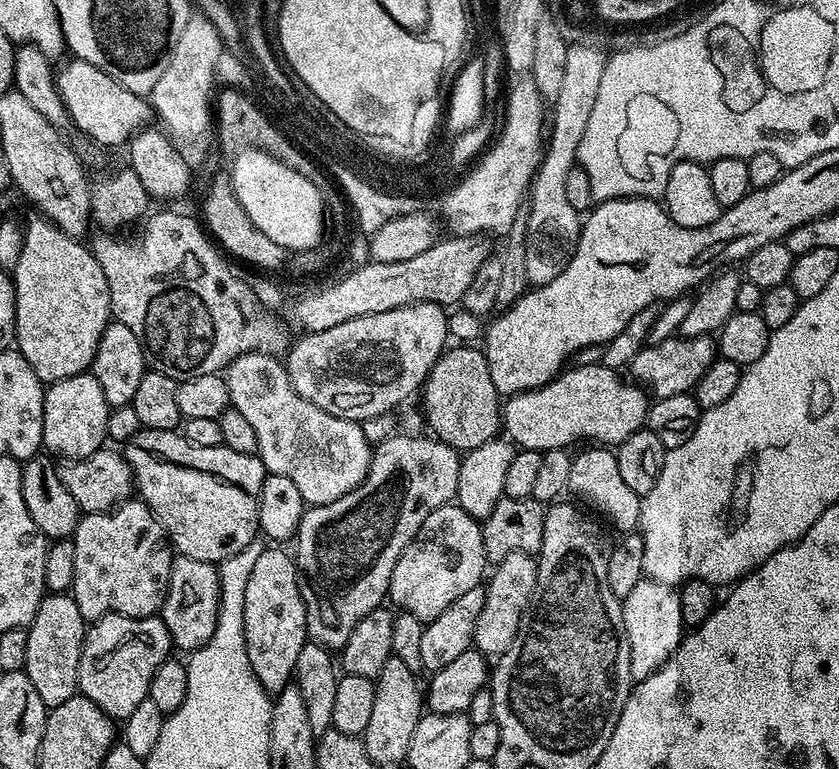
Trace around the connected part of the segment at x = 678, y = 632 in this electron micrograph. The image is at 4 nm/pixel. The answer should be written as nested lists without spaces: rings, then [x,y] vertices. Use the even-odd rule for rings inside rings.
[[[641,578],[638,586],[634,586],[634,590],[623,597],[622,603],[626,638],[630,642],[630,674],[633,681],[639,682],[657,672],[676,653],[676,648],[685,635],[680,593],[671,584]]]

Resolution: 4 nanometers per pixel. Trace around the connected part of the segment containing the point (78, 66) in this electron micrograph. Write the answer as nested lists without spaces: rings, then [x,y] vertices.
[[[75,58],[69,59],[69,64],[64,64],[55,73],[56,86],[60,91],[62,102],[68,111],[69,121],[80,132],[85,132],[92,140],[97,140],[100,144],[120,144],[131,140],[133,133],[145,127],[150,120],[150,104],[144,96],[135,96],[126,86],[122,86],[110,74],[106,74],[102,70],[98,70],[98,66],[94,66],[85,60]]]

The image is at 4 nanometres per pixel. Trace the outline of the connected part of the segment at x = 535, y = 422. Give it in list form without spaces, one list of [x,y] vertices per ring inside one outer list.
[[[597,362],[597,364],[580,364],[577,368],[571,368],[571,366],[565,367],[560,375],[555,376],[549,384],[541,385],[540,388],[531,388],[525,392],[511,393],[502,404],[502,428],[506,433],[507,439],[511,440],[517,449],[525,448],[526,450],[534,450],[541,454],[555,448],[567,449],[569,447],[568,444],[574,443],[575,440],[588,440],[584,442],[595,442],[600,446],[621,444],[626,438],[630,438],[630,434],[634,434],[640,428],[645,427],[648,418],[648,409],[650,407],[650,396],[641,385],[633,382],[631,379],[625,378],[623,375],[620,377],[620,375],[621,373],[617,369],[609,368],[603,362]]]

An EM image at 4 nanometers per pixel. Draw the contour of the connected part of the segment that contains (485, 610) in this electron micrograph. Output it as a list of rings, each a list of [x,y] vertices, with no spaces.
[[[515,552],[506,554],[506,558],[499,560],[493,568],[496,569],[493,572],[491,569],[486,580],[482,610],[478,614],[478,622],[474,626],[472,642],[476,651],[483,652],[485,657],[499,658],[509,642],[516,637],[524,611],[532,603],[534,560],[527,552]]]

